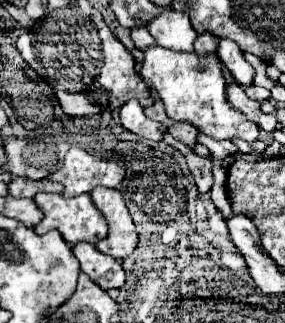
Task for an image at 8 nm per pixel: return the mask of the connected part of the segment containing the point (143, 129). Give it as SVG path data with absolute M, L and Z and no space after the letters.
M136 98L128 100L120 108L120 124L122 124L122 128L126 128L126 130L130 130L142 138L154 140L154 142L160 142L164 132L166 132L166 128L160 122L154 122L154 120L144 116L144 110Z

